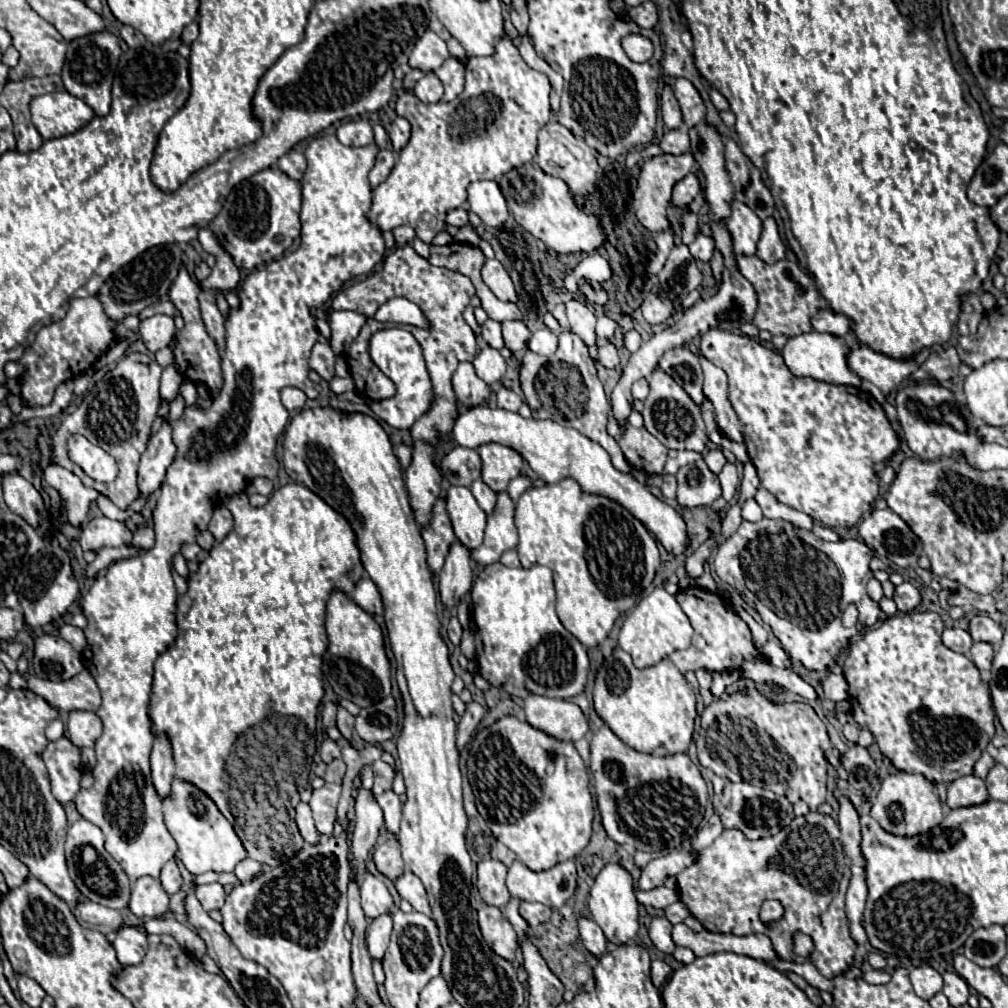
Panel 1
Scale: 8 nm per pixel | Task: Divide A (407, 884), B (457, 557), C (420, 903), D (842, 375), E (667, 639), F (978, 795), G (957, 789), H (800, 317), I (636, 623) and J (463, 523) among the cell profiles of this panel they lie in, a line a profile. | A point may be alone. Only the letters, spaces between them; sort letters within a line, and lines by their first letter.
A C
B
D
E I
F G
H
J

